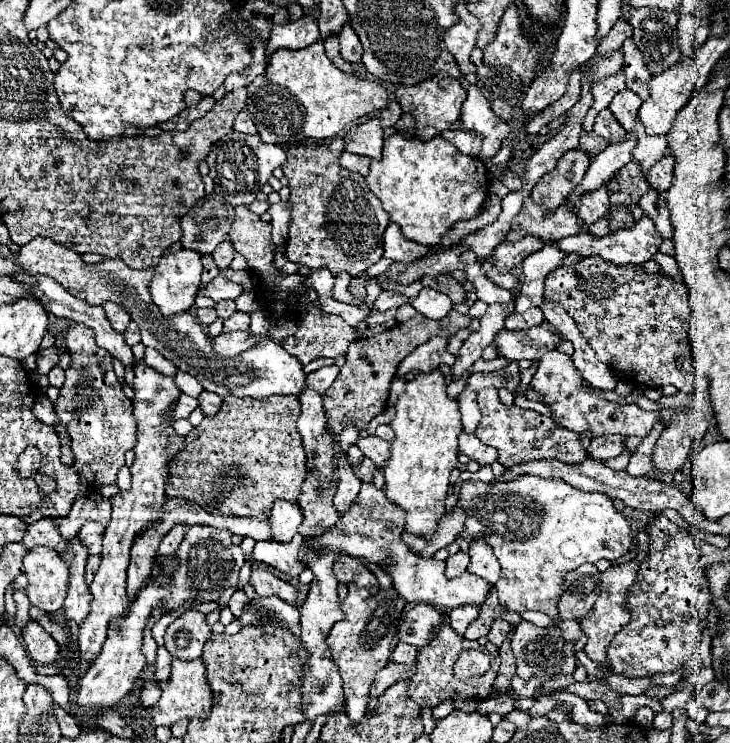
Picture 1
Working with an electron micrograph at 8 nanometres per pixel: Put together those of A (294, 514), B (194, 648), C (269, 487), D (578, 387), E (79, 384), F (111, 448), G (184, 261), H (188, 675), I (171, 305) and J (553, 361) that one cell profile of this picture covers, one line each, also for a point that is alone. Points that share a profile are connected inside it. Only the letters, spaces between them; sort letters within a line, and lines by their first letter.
A
B
C
D J
E F
G I
H

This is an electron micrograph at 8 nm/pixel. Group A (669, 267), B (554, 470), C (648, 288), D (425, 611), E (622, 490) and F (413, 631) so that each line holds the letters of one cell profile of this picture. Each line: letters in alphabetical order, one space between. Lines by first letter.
A
B E
C
D F

